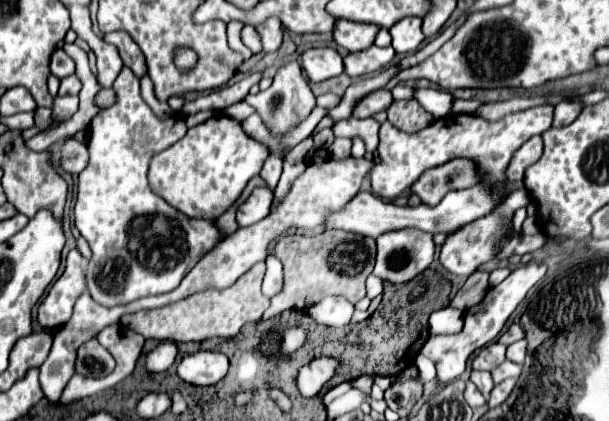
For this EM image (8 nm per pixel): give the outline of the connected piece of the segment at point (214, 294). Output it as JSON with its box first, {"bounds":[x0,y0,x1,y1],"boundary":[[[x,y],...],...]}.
{"bounds":[121,263,269,343],"boundary":[[[257,263],[247,271],[247,275],[237,279],[227,289],[207,289],[203,293],[195,293],[187,299],[181,299],[177,303],[159,309],[125,315],[121,319],[121,325],[135,333],[141,333],[143,337],[159,341],[175,341],[175,343],[203,341],[209,337],[235,337],[245,323],[259,321],[265,309],[269,307],[269,297],[261,293],[263,273],[265,273],[265,263]]]}

